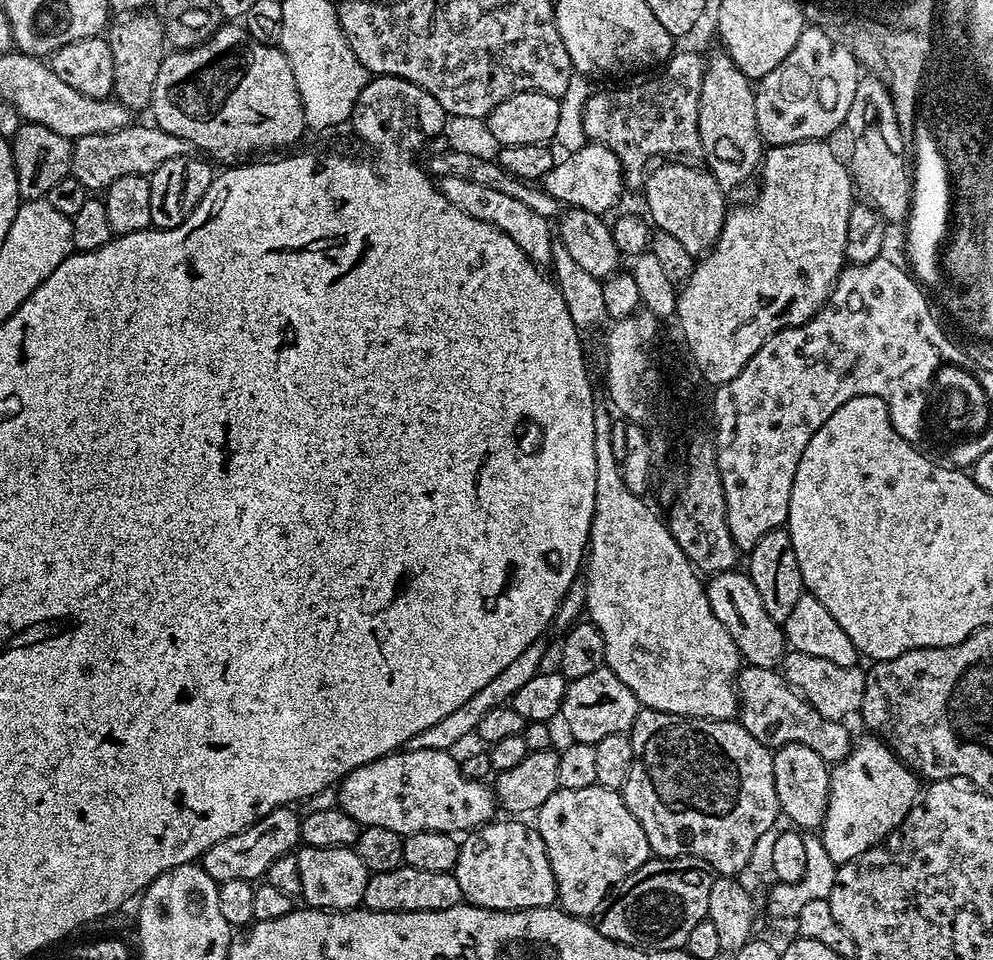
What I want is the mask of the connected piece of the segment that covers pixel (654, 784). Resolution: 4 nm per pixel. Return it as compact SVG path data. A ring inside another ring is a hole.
M644 708L636 715L632 723L630 733L634 758L630 762L630 774L626 774L626 782L622 789L624 804L638 818L638 826L642 826L642 834L646 834L646 842L649 849L657 857L673 860L679 856L693 856L699 860L705 860L713 873L722 876L736 876L740 871L744 872L750 862L750 852L754 842L766 830L770 830L776 823L776 816L781 815L778 794L774 790L774 752L767 748L754 734L745 730L744 725L735 719L730 720L703 720L702 718L690 718L689 716L675 716L665 712L656 712L653 708Z

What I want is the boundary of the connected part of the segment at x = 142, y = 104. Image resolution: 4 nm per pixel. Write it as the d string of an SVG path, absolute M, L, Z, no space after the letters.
M145 10L139 14L125 15L117 19L120 21L116 25L113 23L106 32L110 54L113 55L113 93L115 99L130 112L145 111L151 105L158 66L162 66L166 55L164 21L159 15L151 16L150 13L151 11Z

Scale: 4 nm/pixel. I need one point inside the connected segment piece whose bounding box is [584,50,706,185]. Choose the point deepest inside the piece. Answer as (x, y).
(659, 117)

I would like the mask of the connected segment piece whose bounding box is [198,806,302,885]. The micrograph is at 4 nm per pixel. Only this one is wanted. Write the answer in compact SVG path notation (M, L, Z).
M292 806L275 808L270 810L270 814L246 826L246 830L230 834L230 838L222 838L222 842L214 842L214 846L210 846L210 850L206 850L200 857L200 867L206 870L206 874L210 874L210 878L216 881L217 885L239 879L256 882L267 877L270 866L278 858L289 855L300 844L302 816L299 811L296 813L296 810Z

